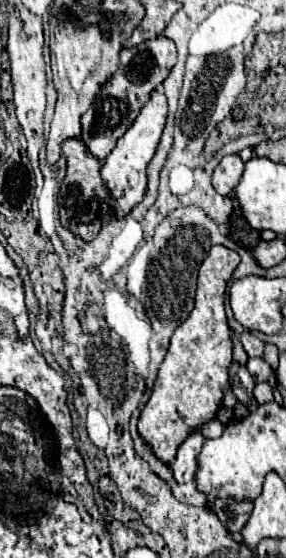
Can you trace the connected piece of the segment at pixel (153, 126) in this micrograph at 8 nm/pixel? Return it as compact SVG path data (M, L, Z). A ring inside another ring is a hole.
M154 90L150 100L140 110L134 124L126 130L126 134L118 140L116 148L110 152L110 156L104 160L102 166L102 180L112 192L112 210L118 218L126 216L146 194L146 168L156 154L156 146L160 142L160 136L166 126L166 114L168 114L168 102L162 90Z

